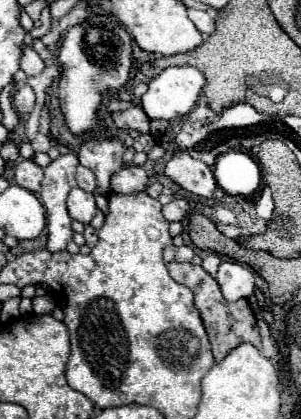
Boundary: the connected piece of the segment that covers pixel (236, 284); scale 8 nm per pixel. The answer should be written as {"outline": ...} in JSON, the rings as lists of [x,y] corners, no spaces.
{"outline":[[[222,261],[216,279],[226,301],[238,301],[242,297],[250,297],[256,287],[252,269],[240,265],[238,261]]]}

